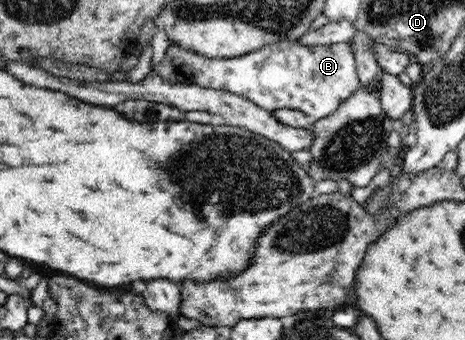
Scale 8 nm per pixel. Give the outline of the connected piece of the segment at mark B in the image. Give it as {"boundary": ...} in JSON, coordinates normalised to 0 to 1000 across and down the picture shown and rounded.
{"boundary":[[[370,121],[331,206],[363,244],[484,265],[540,294],[568,324],[643,324],[669,356],[723,329],[772,265],[761,144],[744,124],[658,132],[602,121],[531,162],[484,174],[439,165]]]}

